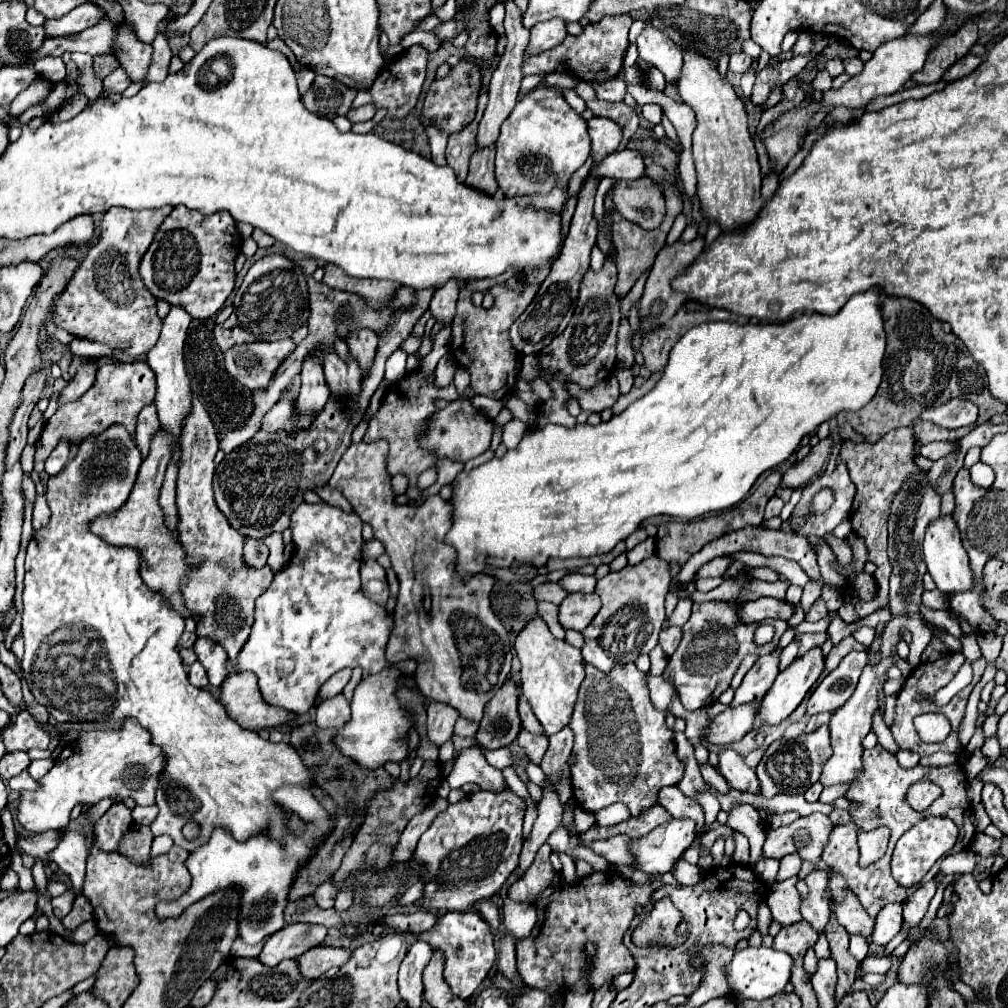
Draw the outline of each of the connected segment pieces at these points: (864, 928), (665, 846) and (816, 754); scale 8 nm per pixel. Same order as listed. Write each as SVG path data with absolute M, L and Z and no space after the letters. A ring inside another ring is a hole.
M832 871L828 889L830 889L832 901L834 901L832 911L834 911L836 919L842 923L842 927L848 931L848 935L856 933L856 935L862 935L866 939L866 943L872 943L870 935L872 935L874 919L864 911L856 893L848 887L848 883L844 883L844 879L840 879L840 875L836 875Z
M672 819L648 835L632 839L628 843L628 851L632 851L634 857L630 867L650 877L670 873L696 837L694 825L696 823L692 819Z
M822 725L812 733L800 735L792 743L784 743L784 739L774 741L764 751L764 757L756 769L760 779L760 793L764 797L774 797L778 793L804 793L810 785L818 781L820 771L828 761L828 755L832 755L828 725Z

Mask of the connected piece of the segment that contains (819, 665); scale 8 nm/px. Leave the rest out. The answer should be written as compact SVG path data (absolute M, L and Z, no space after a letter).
M816 647L804 657L796 659L790 667L778 673L774 685L768 689L758 705L758 717L764 725L778 725L792 715L802 703L804 695L818 681L824 671L822 649Z

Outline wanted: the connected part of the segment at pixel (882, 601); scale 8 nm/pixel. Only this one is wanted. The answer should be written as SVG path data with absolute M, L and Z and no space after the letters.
M902 427L902 429L894 429L888 435L884 435L878 443L852 443L852 441L844 441L840 457L846 461L848 471L852 481L856 483L856 499L852 505L852 529L854 533L862 535L866 539L866 547L870 551L870 561L878 565L874 579L878 581L878 593L874 597L874 601L860 601L856 603L856 611L860 617L866 617L870 613L874 613L878 607L886 607L888 605L888 579L892 573L892 565L888 561L886 555L886 543L888 543L888 511L890 511L890 503L898 491L898 487L904 483L906 477L910 477L912 473L920 471L914 465L914 431L912 427Z

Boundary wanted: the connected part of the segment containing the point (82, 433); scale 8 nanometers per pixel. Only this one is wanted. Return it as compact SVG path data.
M134 359L122 365L104 363L98 369L96 383L76 401L64 403L48 421L42 437L36 443L36 461L46 461L52 449L60 441L68 441L70 445L80 445L90 435L100 435L112 425L128 427L128 433L134 437L136 433L136 417L142 407L154 403L156 395L156 375L148 367L146 361Z

